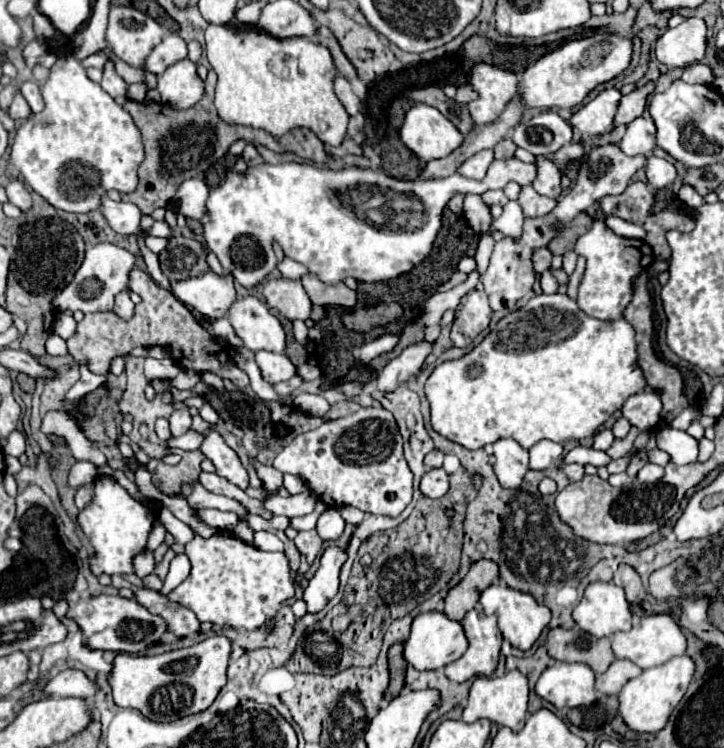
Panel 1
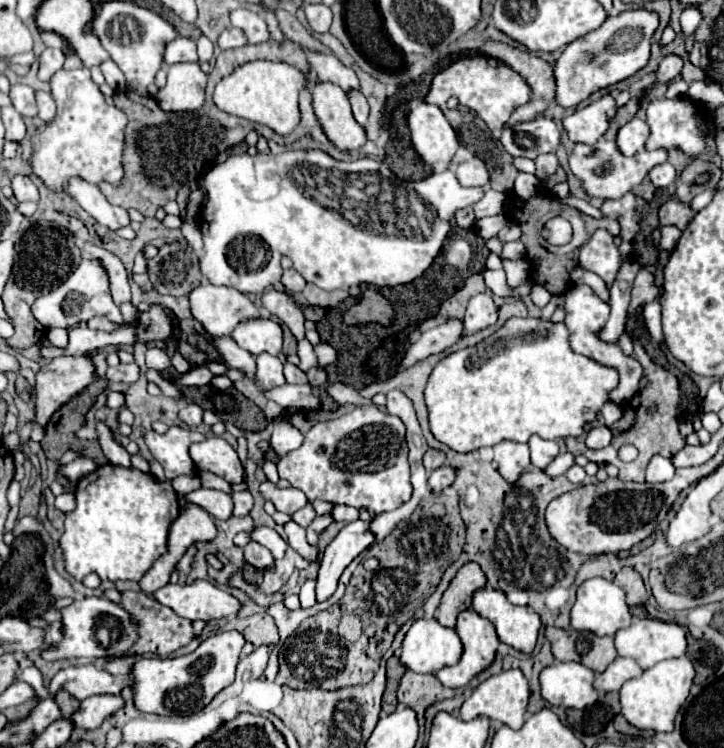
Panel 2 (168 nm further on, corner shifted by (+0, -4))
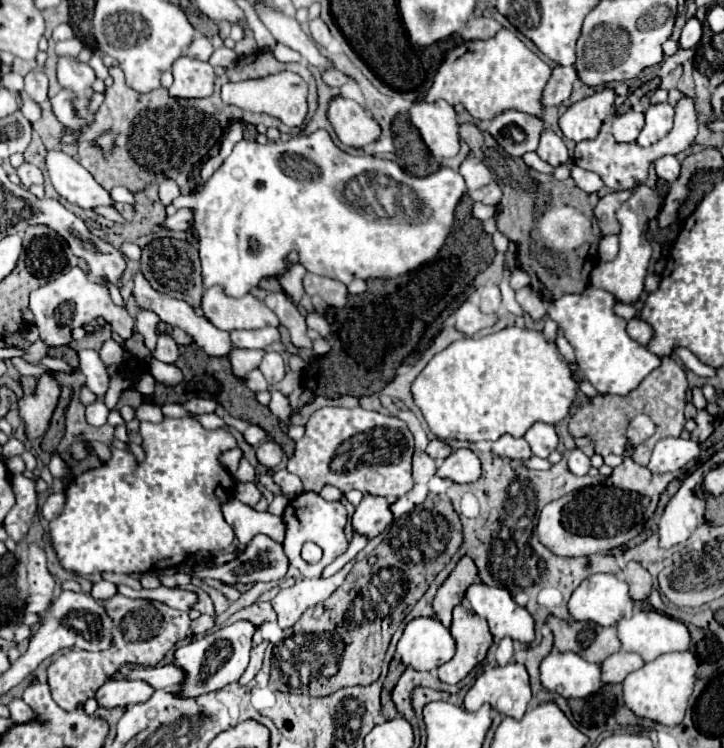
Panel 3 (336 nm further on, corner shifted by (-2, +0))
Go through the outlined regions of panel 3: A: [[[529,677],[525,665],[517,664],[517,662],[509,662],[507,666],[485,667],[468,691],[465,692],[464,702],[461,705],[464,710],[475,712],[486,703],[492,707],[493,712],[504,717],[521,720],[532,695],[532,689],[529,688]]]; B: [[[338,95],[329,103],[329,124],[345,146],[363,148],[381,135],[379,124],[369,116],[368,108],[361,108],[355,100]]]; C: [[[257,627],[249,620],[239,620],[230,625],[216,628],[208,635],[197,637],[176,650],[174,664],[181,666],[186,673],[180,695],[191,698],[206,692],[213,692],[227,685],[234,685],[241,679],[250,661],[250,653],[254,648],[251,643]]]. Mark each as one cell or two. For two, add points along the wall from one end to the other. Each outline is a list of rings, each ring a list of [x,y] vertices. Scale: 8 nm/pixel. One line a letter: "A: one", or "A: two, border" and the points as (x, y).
A: one
B: one
C: one

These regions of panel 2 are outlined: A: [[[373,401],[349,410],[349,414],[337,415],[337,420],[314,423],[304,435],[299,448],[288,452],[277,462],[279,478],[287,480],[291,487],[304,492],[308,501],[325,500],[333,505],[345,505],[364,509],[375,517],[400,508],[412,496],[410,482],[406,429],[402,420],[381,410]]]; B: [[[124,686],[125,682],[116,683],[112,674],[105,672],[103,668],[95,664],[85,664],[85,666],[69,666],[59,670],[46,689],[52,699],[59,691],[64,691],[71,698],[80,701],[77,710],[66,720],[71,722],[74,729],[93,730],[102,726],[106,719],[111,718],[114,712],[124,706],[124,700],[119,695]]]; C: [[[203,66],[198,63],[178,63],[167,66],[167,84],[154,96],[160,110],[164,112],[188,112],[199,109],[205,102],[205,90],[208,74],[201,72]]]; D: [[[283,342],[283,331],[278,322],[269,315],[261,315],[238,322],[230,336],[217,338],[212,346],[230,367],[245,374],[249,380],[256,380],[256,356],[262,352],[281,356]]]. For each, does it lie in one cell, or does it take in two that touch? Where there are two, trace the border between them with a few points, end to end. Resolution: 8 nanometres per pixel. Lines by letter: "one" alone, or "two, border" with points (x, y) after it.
A: one
B: two, border (118, 695), (102, 693), (85, 697), (80, 701)
C: one
D: two, border (229, 336), (242, 347), (255, 357)

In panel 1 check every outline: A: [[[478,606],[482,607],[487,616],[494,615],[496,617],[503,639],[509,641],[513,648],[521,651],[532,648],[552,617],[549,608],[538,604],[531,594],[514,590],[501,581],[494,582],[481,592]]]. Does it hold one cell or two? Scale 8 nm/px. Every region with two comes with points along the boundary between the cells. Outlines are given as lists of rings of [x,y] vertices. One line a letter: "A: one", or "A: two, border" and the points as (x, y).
A: one

